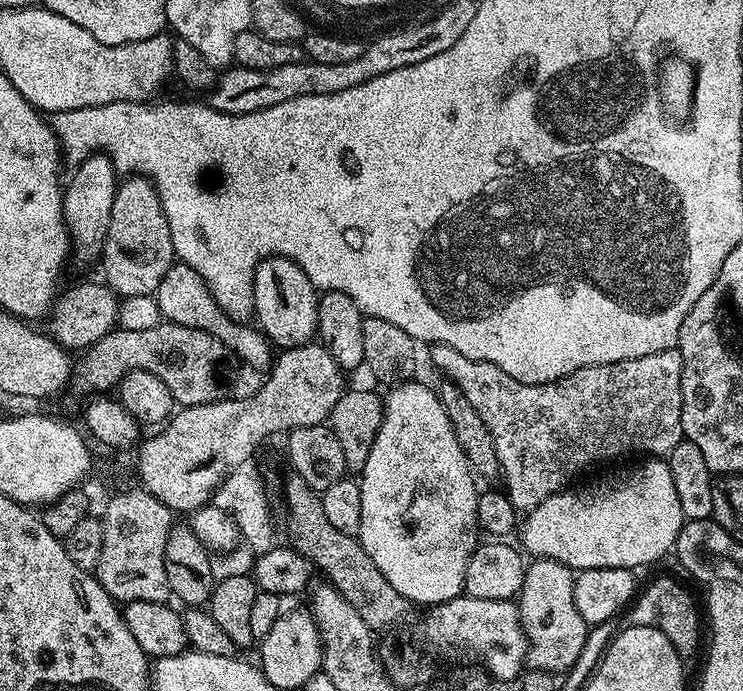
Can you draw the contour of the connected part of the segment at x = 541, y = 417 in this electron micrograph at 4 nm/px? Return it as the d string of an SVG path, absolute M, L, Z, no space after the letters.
M432 344L432 364L438 371L444 372L443 379L454 383L458 386L458 390L462 390L462 394L466 394L466 399L470 401L470 406L474 406L474 410L478 410L478 418L482 418L482 422L486 422L486 430L490 430L490 434L494 438L494 450L498 454L498 462L502 473L503 487L506 489L510 502L516 507L517 513L527 514L550 495L561 491L583 468L588 468L591 464L600 464L603 460L616 460L620 455L628 456L631 452L650 452L656 458L667 457L668 453L674 450L674 446L678 446L678 442L684 439L684 431L682 430L682 354L679 347L670 350L662 350L658 354L642 354L642 358L630 358L622 362L610 362L609 364L595 364L589 368L579 368L569 374L569 376L561 376L552 384L527 384L526 382L518 382L518 378L510 378L510 374L506 374L506 370L502 370L498 366L494 366L490 362L482 362L474 358L466 358L466 354L454 350L454 346L446 346L445 344Z

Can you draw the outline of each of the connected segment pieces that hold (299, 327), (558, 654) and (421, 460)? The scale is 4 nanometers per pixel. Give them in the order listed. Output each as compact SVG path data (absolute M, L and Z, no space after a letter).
M267 256L257 266L254 274L254 320L277 349L297 348L317 335L319 305L318 289L293 260L284 256Z
M536 558L524 569L518 597L520 621L528 639L529 669L561 674L576 664L588 644L590 626L574 606L574 572L562 562Z
M413 378L405 383L389 387L387 389L388 396L386 392L383 397L382 426L378 426L378 438L374 438L374 446L370 446L370 458L366 458L366 466L358 476L358 483L362 490L362 526L358 539L366 550L366 554L370 554L374 566L378 566L378 570L382 570L386 582L390 582L390 586L394 586L394 590L398 590L398 594L402 594L413 605L431 606L452 600L463 593L466 566L470 562L472 552L476 549L481 531L478 522L478 502L476 501L478 495L477 477L474 475L472 467L468 465L468 459L462 446L458 446L458 438L454 438L454 426L450 426L450 418L446 418L446 410L442 406L437 389L435 387L427 388L426 385L419 384L418 381L419 379Z

